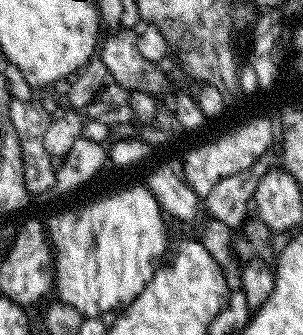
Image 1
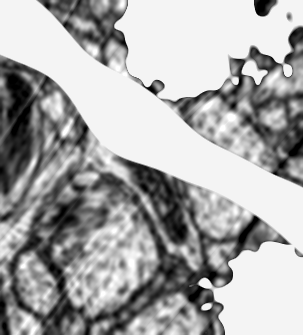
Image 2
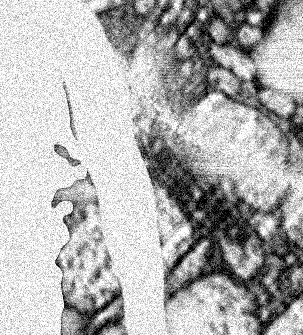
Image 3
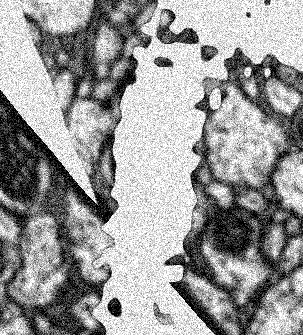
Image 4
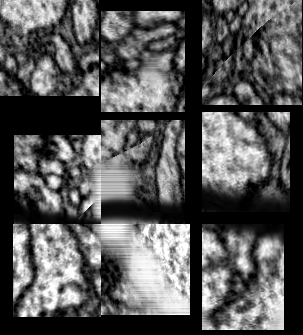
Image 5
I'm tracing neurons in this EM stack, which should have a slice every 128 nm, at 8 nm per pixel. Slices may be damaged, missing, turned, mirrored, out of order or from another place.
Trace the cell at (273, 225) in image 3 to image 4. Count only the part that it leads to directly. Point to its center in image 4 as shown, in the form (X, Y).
(250, 199)

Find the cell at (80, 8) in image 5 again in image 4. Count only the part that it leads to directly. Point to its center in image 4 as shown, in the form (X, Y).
(107, 45)

